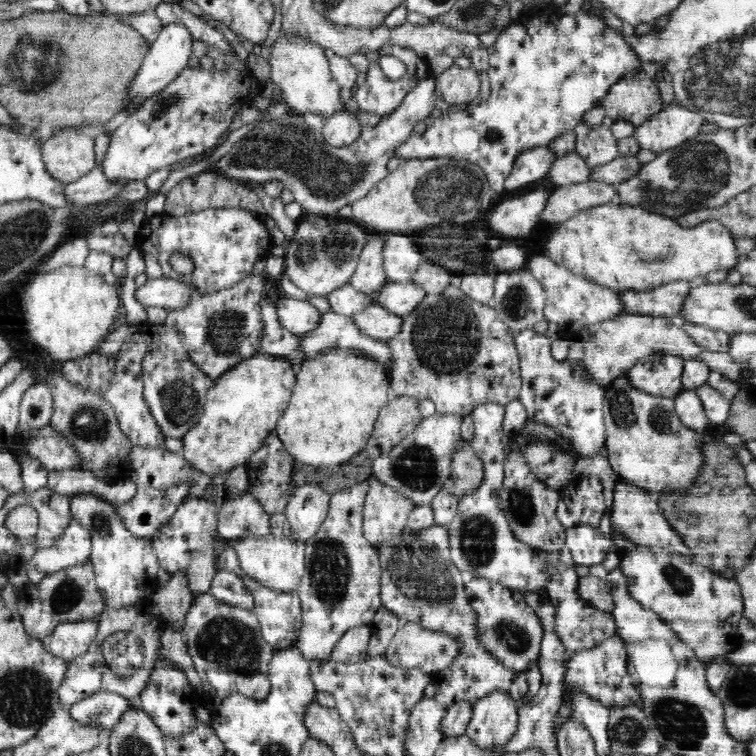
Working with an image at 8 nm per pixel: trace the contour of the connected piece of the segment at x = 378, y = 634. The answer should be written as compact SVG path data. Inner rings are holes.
M385 607L380 608L374 615L373 622L369 624L372 634L368 644L368 656L384 656L394 633L403 622L402 618L392 614Z

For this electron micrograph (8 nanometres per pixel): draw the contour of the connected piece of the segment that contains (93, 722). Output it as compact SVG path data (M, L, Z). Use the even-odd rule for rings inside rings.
M98 691L79 699L76 704L72 704L69 711L78 723L90 727L102 725L110 734L122 718L122 713L134 705L142 709L138 698L128 700L116 693Z

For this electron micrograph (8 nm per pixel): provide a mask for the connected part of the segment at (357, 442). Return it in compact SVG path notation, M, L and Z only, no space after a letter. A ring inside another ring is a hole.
M334 349L307 358L296 368L296 383L291 396L291 404L286 408L275 432L283 442L283 447L294 461L310 466L334 466L350 460L364 450L372 434L380 410L389 402L389 371L382 363L372 360L364 351Z

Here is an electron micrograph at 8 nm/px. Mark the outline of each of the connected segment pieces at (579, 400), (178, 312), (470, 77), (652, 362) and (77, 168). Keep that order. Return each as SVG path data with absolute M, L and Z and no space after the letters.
M534 329L513 332L520 360L521 394L517 399L528 413L527 423L544 424L566 438L575 454L592 458L605 446L606 429L603 416L603 401L606 388L587 376L585 366L573 362L554 360L551 354L551 339Z
M252 273L228 289L195 295L186 306L167 310L165 325L179 334L193 364L213 382L231 367L259 353L264 339L260 302L265 300L266 281L266 273Z
M452 65L444 70L436 81L440 86L440 94L448 104L462 104L469 102L479 94L480 79L475 68L461 68Z
M655 353L638 360L626 373L626 377L638 391L673 399L684 390L682 372L684 372L682 356Z
M84 126L58 128L50 139L42 144L41 153L50 176L65 184L78 180L99 164L95 157L95 136Z

